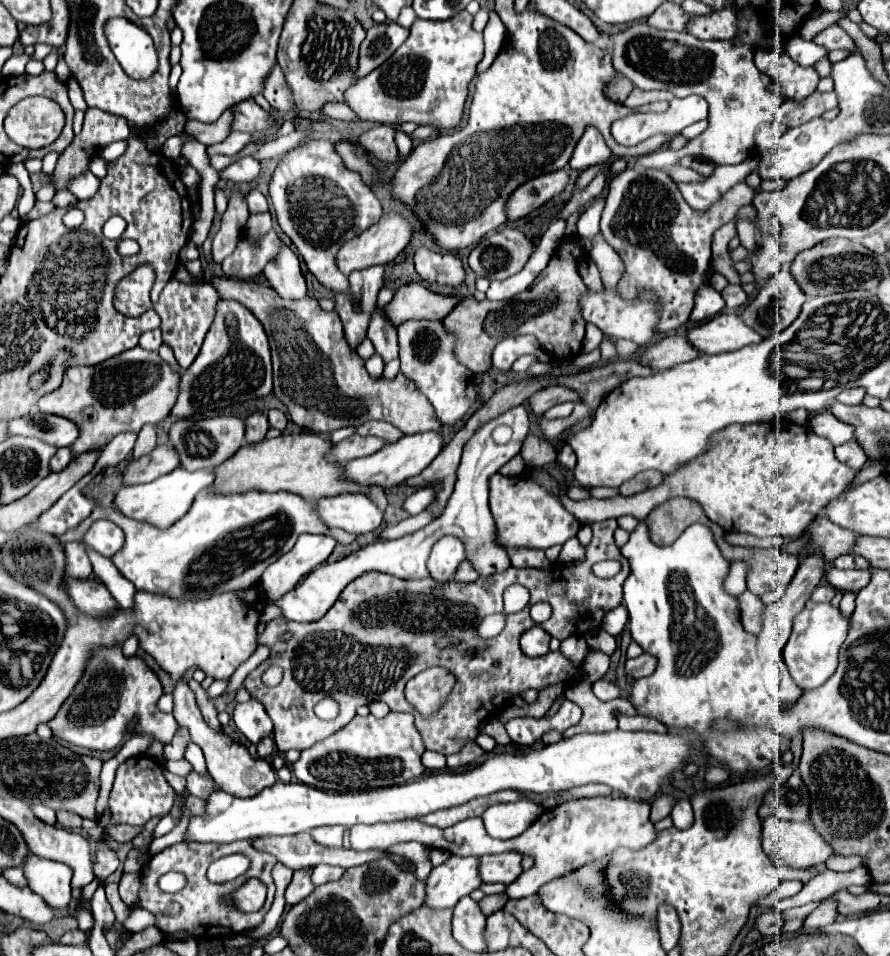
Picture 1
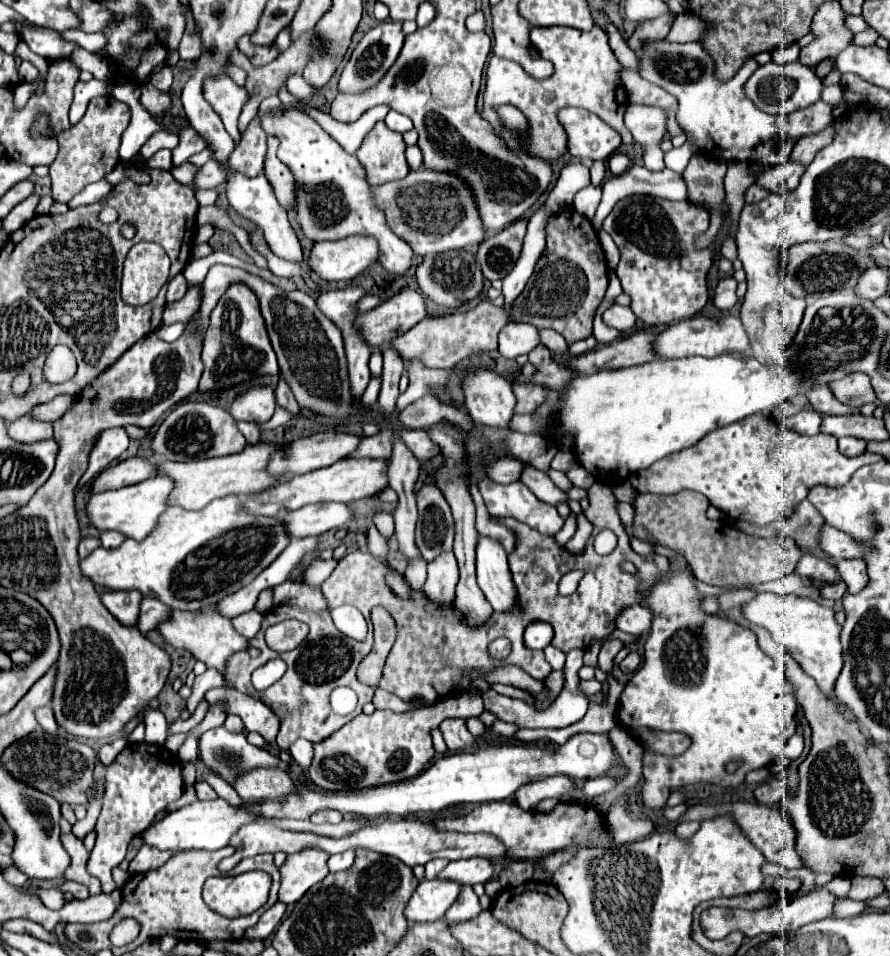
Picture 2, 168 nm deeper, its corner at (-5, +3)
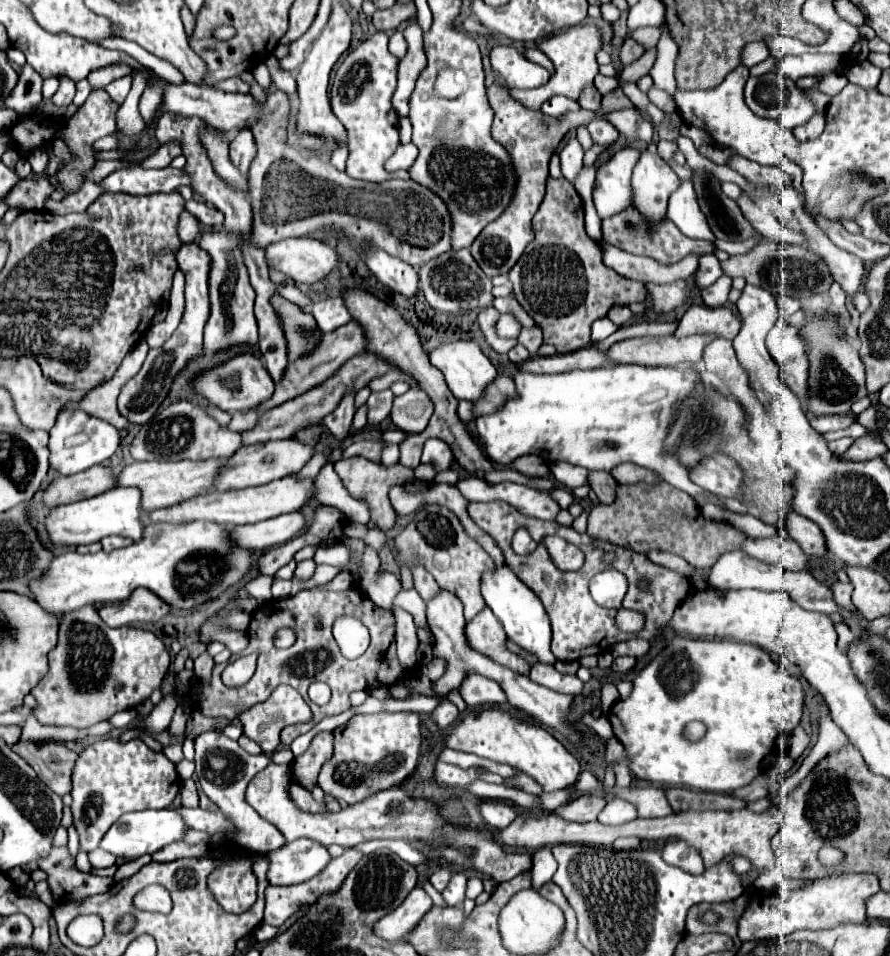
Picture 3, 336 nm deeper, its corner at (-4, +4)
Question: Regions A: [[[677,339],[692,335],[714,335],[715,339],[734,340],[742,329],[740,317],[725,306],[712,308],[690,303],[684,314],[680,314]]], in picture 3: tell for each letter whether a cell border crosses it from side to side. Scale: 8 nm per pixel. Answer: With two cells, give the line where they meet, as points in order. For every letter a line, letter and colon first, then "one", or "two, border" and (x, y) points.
A: one

